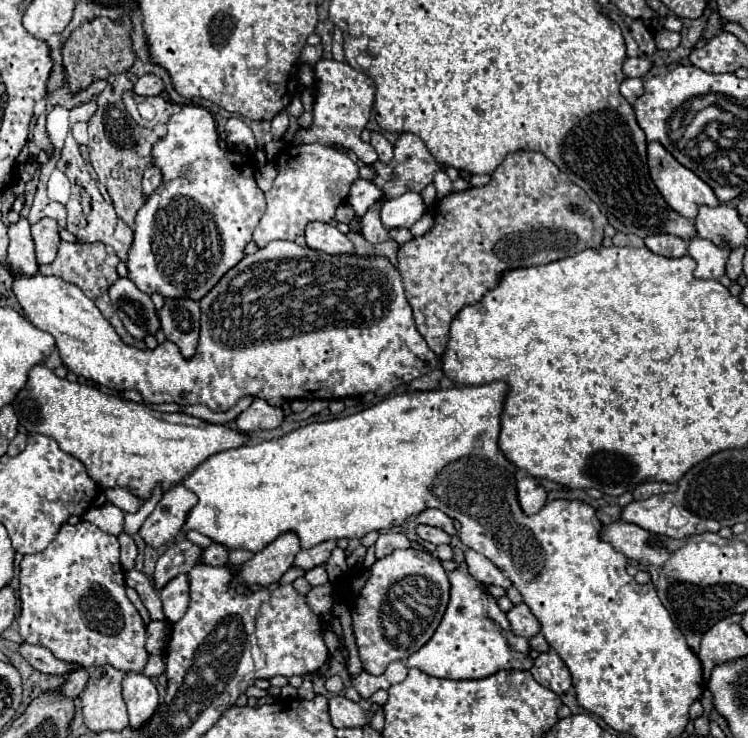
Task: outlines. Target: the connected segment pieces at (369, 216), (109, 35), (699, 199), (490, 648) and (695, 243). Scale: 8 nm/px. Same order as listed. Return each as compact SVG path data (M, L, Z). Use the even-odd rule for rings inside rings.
M377 202L375 206L371 206L367 210L367 214L361 218L361 232L365 236L365 240L369 240L371 244L377 244L377 242L385 242L387 238L391 238L391 232L383 228L381 220L379 220L379 204Z
M123 16L119 24L111 22L109 18L93 18L71 32L69 40L63 46L63 64L69 76L69 90L73 94L89 88L91 82L107 80L109 76L121 74L131 68L131 64L135 62L135 54L131 50L129 32L131 24L127 16Z
M649 142L647 152L649 152L649 174L651 174L651 180L655 182L655 186L663 194L665 202L675 212L679 212L685 218L695 218L695 214L697 214L701 204L707 204L707 206L717 206L719 204L719 200L717 200L715 192L711 190L711 186L705 184L695 172L691 172L685 166L681 166L671 152L667 152L663 146L659 146L659 142Z
M453 548L453 554L457 568L449 572L451 600L445 616L431 640L407 658L407 668L419 668L429 676L451 680L481 680L499 670L531 670L533 658L529 656L529 640L511 634L511 626L505 612L499 608L497 598L487 592L483 582L475 582L475 578L471 578L467 564L463 562L463 550Z
M693 238L689 244L689 256L695 258L697 262L697 268L695 268L697 278L719 280L725 274L729 254L731 254L731 248L727 244L715 246L709 240L701 240L701 238Z

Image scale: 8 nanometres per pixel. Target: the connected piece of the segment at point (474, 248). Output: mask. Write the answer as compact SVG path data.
M523 150L507 154L487 186L451 192L449 196L437 200L435 226L427 234L403 244L399 250L397 270L401 272L419 334L425 338L427 346L437 354L437 358L441 358L447 350L451 322L457 318L459 310L481 302L487 290L493 290L507 270L549 264L575 256L587 248L597 250L601 246L605 226L607 218L601 214L599 206L549 158L539 152Z

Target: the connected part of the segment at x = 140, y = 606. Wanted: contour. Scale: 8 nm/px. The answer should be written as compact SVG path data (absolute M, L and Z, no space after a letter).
M127 588L127 598L133 602L133 606L139 610L139 614L141 614L141 618L143 618L143 622L145 622L145 626L149 626L149 622L151 622L151 618L149 618L149 612L147 612L147 608L145 608L145 604L141 602L141 598L139 598L139 594L133 590L133 588Z

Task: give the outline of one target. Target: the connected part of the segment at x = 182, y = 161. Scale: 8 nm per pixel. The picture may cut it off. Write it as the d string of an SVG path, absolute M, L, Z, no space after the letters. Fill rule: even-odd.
M183 106L181 112L173 114L167 122L167 136L163 140L159 140L155 146L153 146L153 158L155 158L155 166L161 168L163 172L163 182L161 186L147 198L147 202L143 204L143 208L137 212L137 218L135 218L135 240L133 240L133 246L129 250L129 260L127 260L127 268L129 268L129 278L131 282L143 290L145 294L161 294L163 298L171 300L171 298L191 298L191 300L201 300L221 278L225 272L229 272L243 256L245 256L245 246L247 242L251 242L251 234L255 230L255 226L259 224L263 212L265 212L265 194L259 190L259 186L255 184L255 164L251 162L251 156L245 156L245 154L239 154L239 152L231 152L231 150L223 150L219 146L219 138L217 138L217 128L215 128L215 120L213 116L209 114L209 110L201 108L201 106Z

